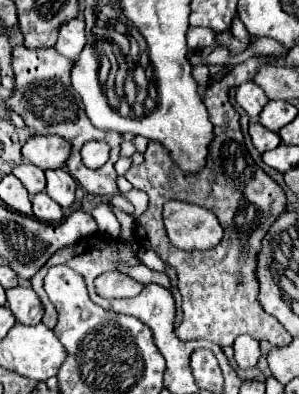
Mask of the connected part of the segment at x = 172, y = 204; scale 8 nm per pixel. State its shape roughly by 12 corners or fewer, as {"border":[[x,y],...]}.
{"border":[[178,200],[166,202],[170,242],[186,252],[222,238],[214,214]]}

